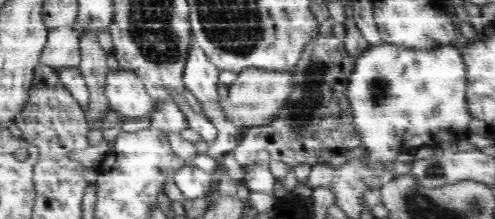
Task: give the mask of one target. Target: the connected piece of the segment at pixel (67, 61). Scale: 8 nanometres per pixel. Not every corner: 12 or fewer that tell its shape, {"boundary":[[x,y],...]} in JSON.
{"boundary":[[68,26],[50,28],[40,62],[76,68],[80,34]]}

